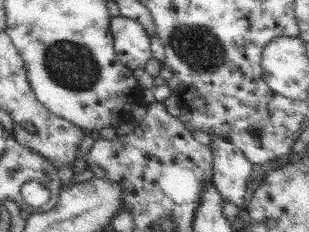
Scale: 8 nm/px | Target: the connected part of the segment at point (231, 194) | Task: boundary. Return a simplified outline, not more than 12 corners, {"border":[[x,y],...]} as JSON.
{"border":[[211,136],[214,183],[241,210],[255,164],[227,139]]}

